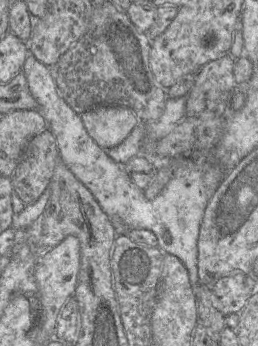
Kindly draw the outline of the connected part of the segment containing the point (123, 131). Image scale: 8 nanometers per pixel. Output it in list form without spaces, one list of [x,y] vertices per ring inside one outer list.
[[[100,106],[81,114],[89,136],[104,150],[122,143],[140,122],[128,107]]]

